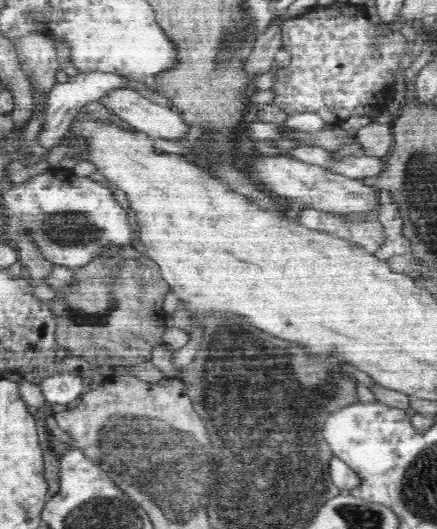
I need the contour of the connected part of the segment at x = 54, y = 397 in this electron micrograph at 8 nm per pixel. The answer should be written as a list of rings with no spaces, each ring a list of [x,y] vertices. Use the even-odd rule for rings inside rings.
[[[55,373],[47,379],[43,379],[39,386],[48,405],[60,403],[72,406],[80,397],[81,392],[86,390],[82,377],[74,373]]]

